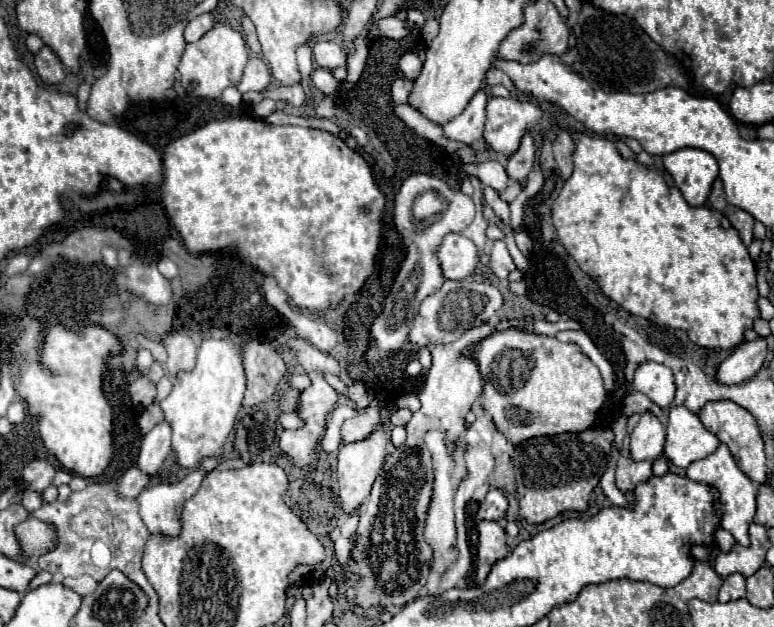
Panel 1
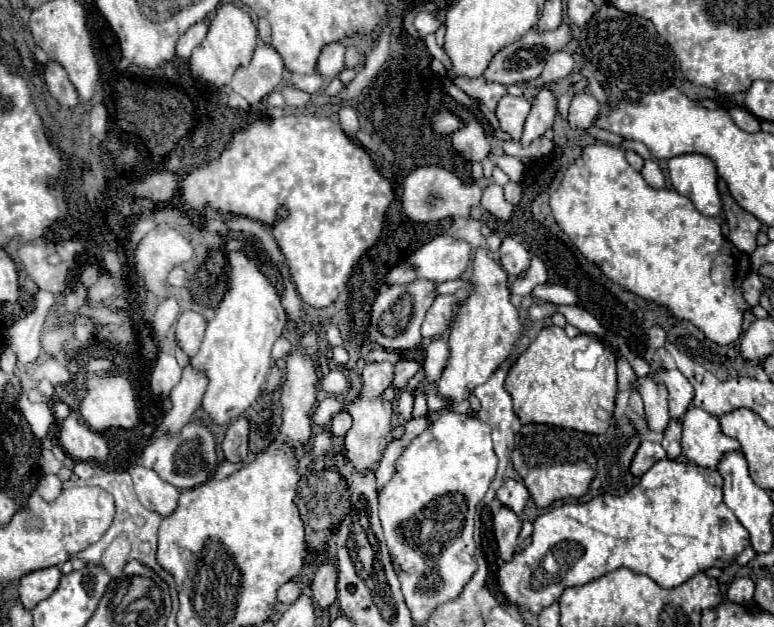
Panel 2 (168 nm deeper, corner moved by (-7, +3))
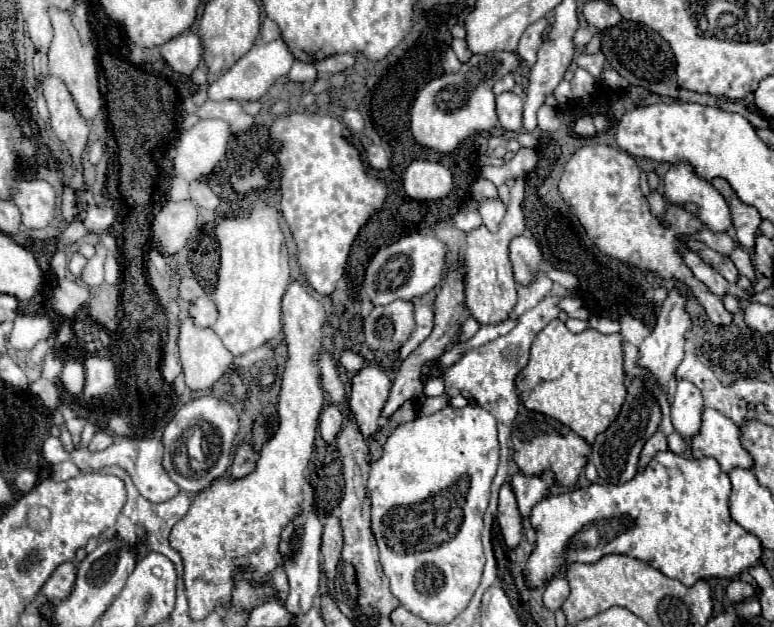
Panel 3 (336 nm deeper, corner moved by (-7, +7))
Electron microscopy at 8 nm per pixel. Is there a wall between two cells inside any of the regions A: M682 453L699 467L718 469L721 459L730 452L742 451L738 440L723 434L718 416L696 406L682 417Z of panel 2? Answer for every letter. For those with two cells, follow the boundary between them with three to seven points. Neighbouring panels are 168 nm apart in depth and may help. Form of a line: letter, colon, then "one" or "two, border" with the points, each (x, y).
A: one

